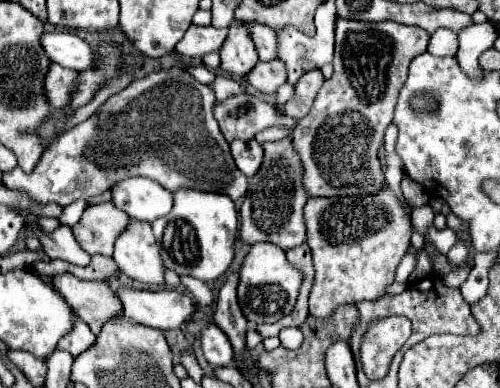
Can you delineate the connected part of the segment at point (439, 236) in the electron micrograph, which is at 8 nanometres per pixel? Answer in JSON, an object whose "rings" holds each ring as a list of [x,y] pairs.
{"rings":[[[431,225],[425,233],[425,239],[429,243],[433,243],[441,253],[447,253],[453,247],[453,243],[457,241],[457,235],[451,229],[441,229],[439,231],[439,229],[435,229],[435,225]]]}

